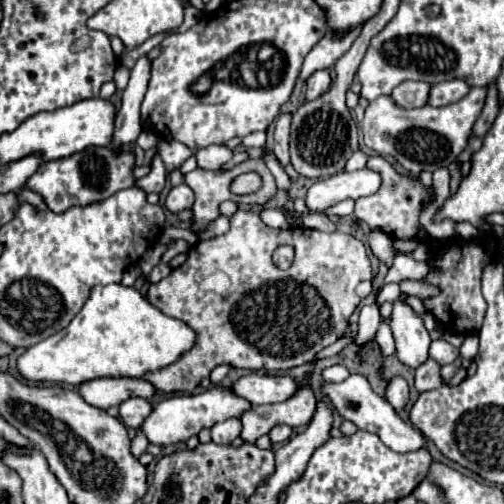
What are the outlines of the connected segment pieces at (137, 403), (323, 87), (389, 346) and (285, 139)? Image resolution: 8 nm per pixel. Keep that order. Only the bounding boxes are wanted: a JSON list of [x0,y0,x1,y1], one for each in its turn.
[[119,398,153,428],[307,68,331,100],[377,324,397,358],[275,114,291,168]]

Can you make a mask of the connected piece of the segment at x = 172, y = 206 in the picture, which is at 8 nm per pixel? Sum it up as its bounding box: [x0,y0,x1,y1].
[165,184,193,214]

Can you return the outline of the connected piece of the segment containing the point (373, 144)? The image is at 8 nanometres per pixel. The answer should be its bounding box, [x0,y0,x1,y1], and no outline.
[361,86,487,174]

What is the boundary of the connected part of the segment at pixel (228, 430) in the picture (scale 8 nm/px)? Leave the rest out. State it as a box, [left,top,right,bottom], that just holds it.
[211,418,241,446]

